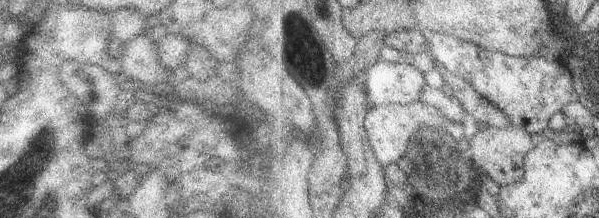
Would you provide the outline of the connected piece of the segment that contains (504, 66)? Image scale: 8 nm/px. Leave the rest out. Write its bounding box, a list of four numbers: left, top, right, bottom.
[431,33,580,139]

